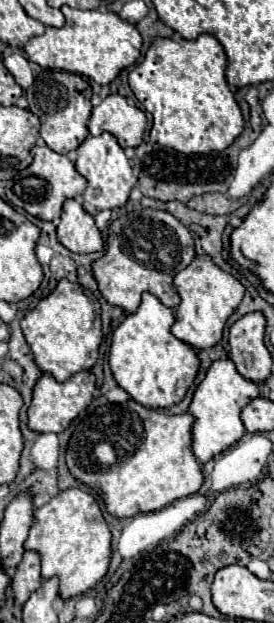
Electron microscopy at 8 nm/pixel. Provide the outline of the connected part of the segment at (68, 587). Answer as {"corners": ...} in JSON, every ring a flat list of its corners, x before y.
{"corners":[[69,488,33,510,33,524,23,548,39,554,41,580,59,578,59,598,65,602,93,588,107,574,111,532,97,500,79,488]]}

